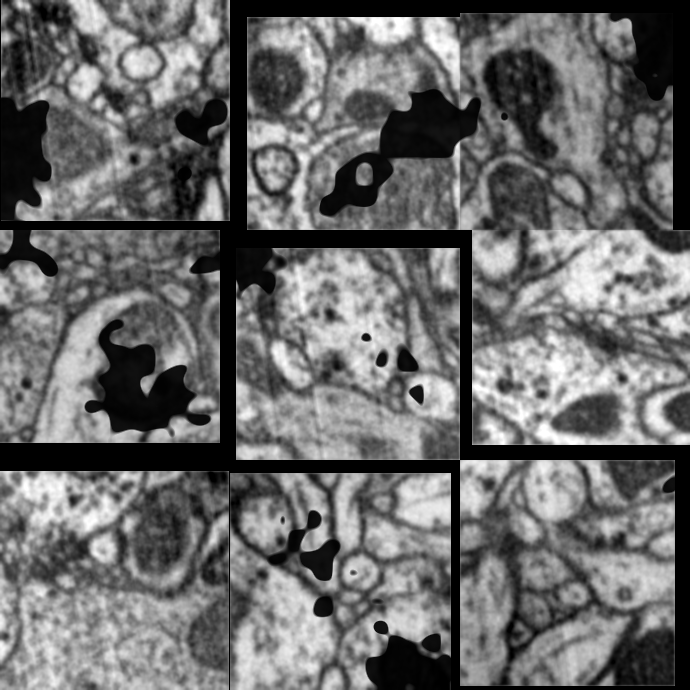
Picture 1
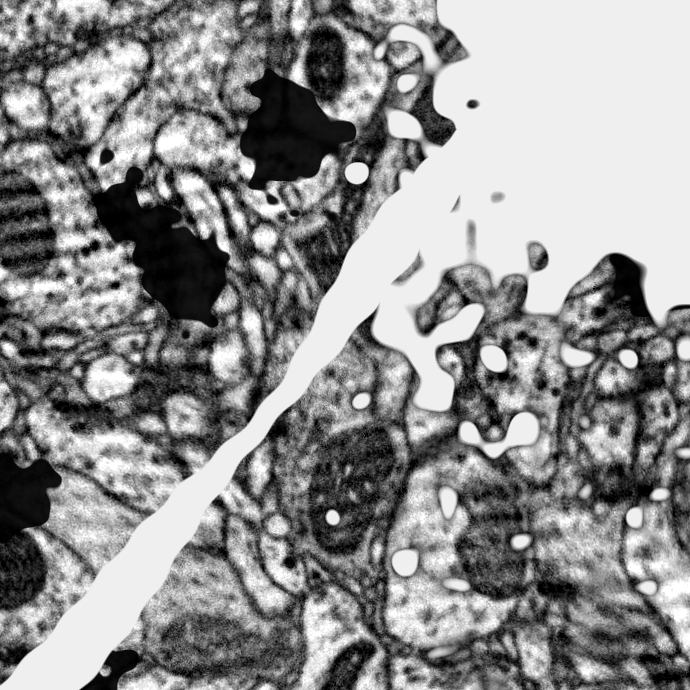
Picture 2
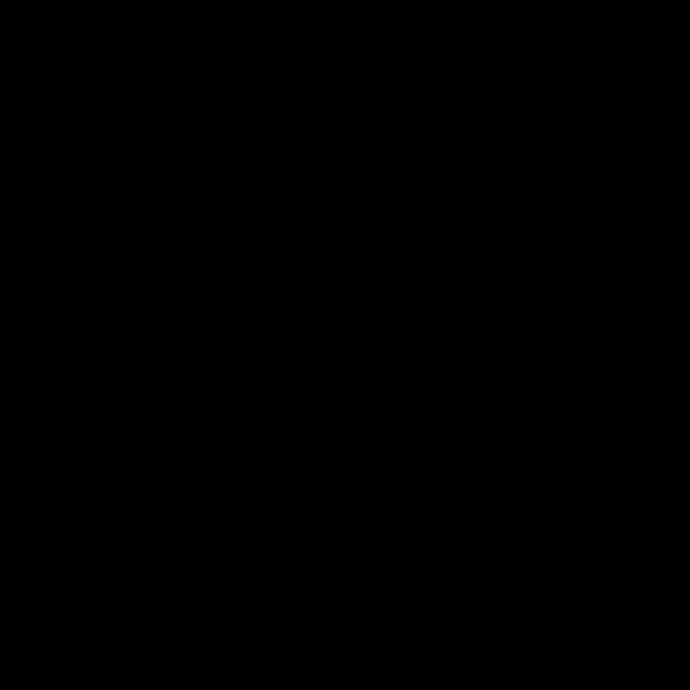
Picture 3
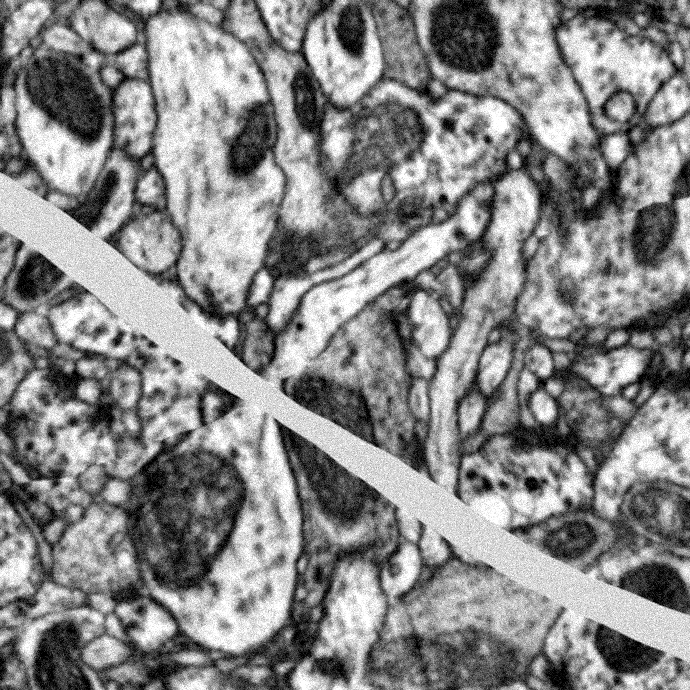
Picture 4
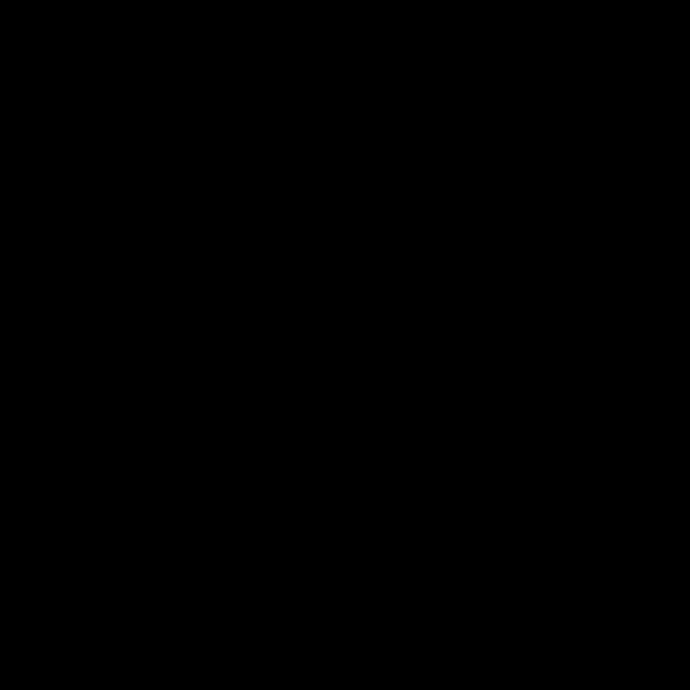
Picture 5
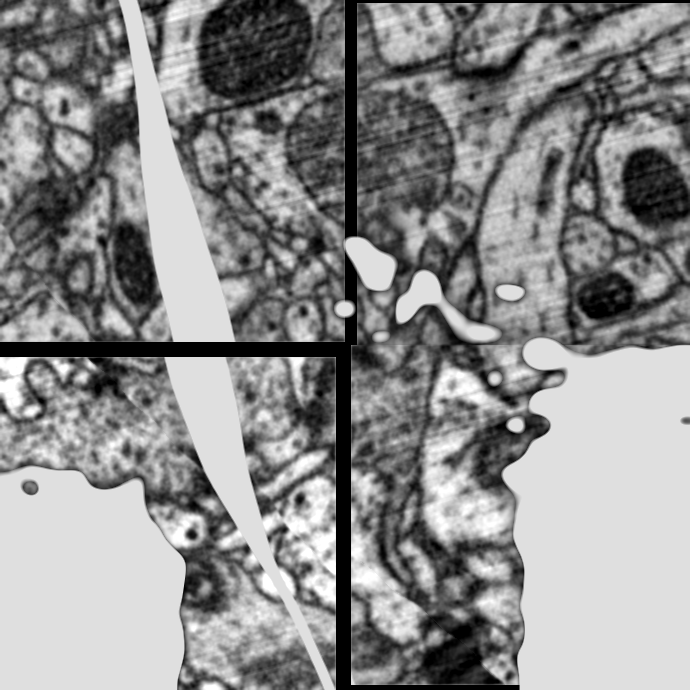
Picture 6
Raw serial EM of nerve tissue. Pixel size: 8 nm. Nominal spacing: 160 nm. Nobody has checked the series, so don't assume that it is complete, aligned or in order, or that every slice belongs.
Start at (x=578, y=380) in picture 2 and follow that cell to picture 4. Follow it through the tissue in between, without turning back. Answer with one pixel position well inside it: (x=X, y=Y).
(x=125, y=384)

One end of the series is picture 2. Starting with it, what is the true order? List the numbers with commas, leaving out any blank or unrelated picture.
2, 4, 6, 1

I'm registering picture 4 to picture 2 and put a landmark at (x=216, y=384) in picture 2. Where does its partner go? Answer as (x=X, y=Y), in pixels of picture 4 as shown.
(x=453, y=364)

